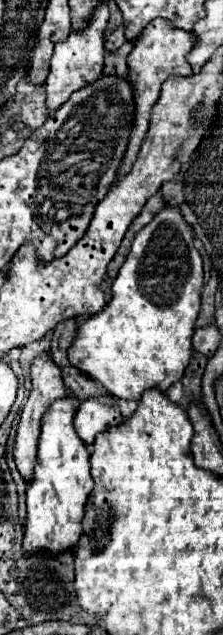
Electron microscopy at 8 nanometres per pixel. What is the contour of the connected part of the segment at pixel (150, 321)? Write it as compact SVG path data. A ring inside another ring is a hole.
M166 204L154 214L152 222L134 236L130 254L112 284L112 300L102 312L84 316L78 322L78 334L68 348L68 360L116 398L140 400L142 392L154 386L168 390L168 386L182 376L192 354L190 338L200 312L202 276L202 256L194 246L194 230L182 218L178 206Z

